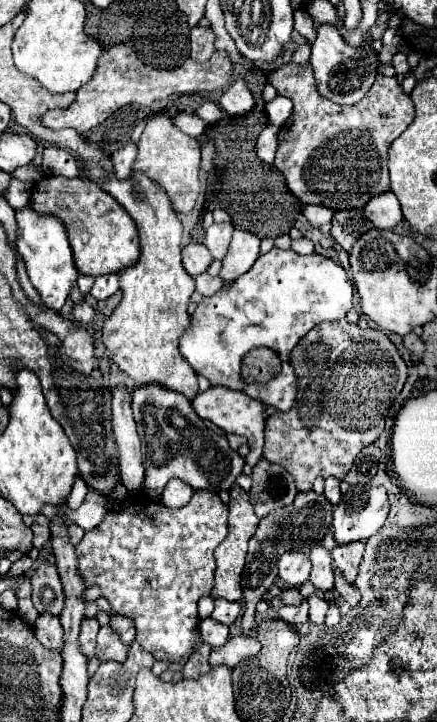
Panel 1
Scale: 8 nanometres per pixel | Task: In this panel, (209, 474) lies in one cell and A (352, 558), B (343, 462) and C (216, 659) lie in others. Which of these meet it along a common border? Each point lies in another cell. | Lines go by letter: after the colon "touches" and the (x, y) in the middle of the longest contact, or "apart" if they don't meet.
A: apart
B: apart
C: apart

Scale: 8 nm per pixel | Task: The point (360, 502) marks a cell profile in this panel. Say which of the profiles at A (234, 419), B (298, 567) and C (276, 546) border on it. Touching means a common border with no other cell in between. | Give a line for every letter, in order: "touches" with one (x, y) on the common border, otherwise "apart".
A: apart
B: apart
C: touches (332, 518)

